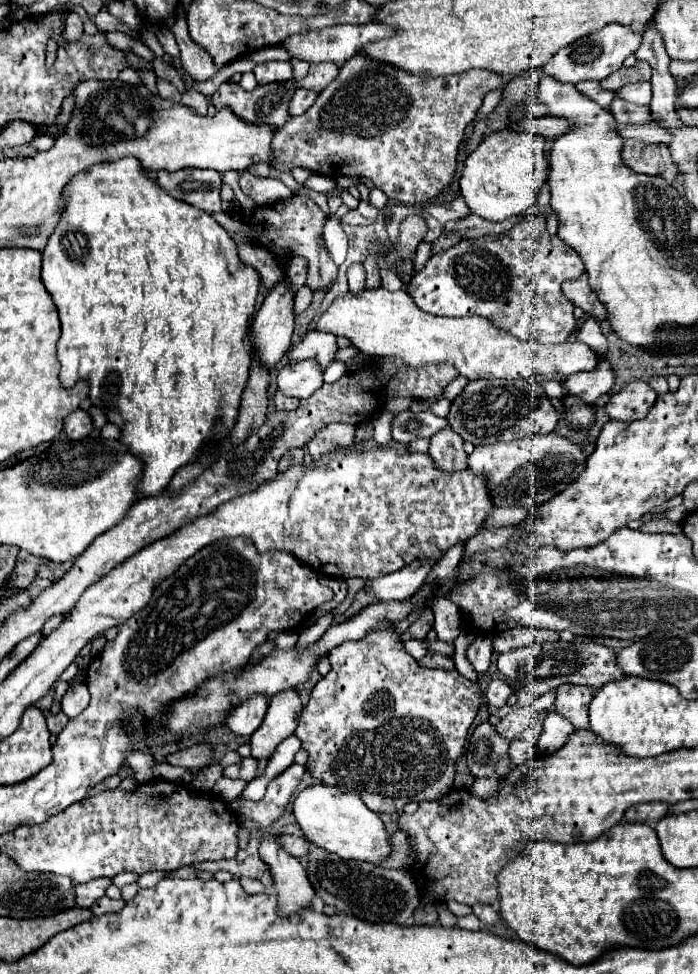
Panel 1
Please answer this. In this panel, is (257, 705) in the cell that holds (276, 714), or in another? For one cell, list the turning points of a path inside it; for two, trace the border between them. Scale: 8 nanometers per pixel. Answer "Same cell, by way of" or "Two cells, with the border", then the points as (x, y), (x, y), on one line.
Two cells, with the border (249, 739), (250, 736), (253, 735), (253, 733), (255, 733), (255, 731), (261, 726), (261, 723), (265, 718), (267, 709), (269, 708), (270, 698)

